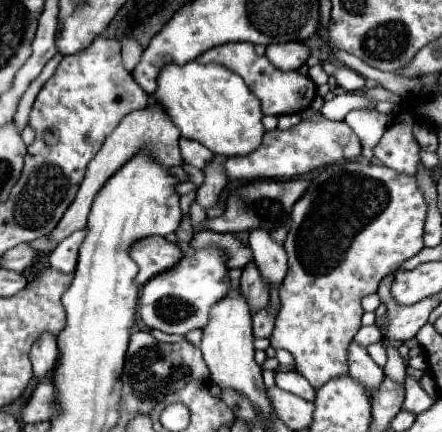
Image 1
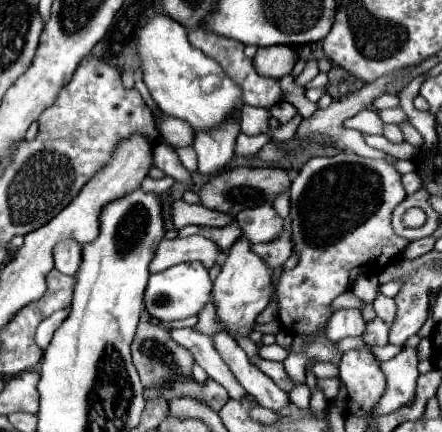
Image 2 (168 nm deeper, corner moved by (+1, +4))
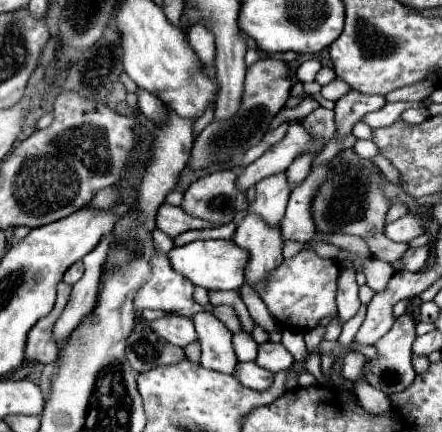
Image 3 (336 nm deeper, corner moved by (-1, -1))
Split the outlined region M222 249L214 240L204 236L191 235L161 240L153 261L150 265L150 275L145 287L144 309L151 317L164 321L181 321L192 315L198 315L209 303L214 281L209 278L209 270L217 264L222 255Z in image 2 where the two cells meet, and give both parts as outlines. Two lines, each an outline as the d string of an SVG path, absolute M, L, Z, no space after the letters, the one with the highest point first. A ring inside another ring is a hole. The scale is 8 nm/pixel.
M191 235L161 240L153 261L150 265L150 273L161 272L181 263L201 263L204 269L211 270L217 259L222 255L222 249L214 240L208 240L204 236Z
M196 262L176 264L161 272L150 273L145 287L144 309L160 323L198 315L212 295L214 281L209 276L209 271Z

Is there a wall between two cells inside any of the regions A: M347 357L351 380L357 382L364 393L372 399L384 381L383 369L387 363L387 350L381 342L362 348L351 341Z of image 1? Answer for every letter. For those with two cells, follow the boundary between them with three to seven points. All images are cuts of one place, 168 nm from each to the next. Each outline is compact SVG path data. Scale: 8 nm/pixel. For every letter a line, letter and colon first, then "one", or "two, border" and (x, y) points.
A: two, border (367, 348), (369, 357), (382, 369)

